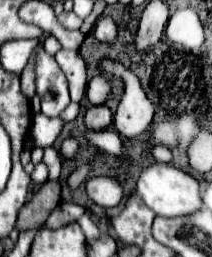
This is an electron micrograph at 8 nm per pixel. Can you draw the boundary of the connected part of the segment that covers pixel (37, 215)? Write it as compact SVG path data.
M49 181L49 183L43 183L41 189L33 195L33 199L21 207L19 211L19 217L17 217L17 233L25 233L29 229L37 229L45 223L49 211L53 207L59 205L59 183L57 181Z

